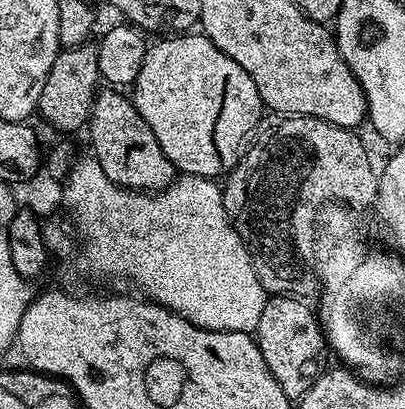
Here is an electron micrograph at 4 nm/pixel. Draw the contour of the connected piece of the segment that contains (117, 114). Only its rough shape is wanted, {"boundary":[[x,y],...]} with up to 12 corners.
{"boundary":[[105,87],[87,134],[103,175],[156,191],[175,179],[124,92]]}

